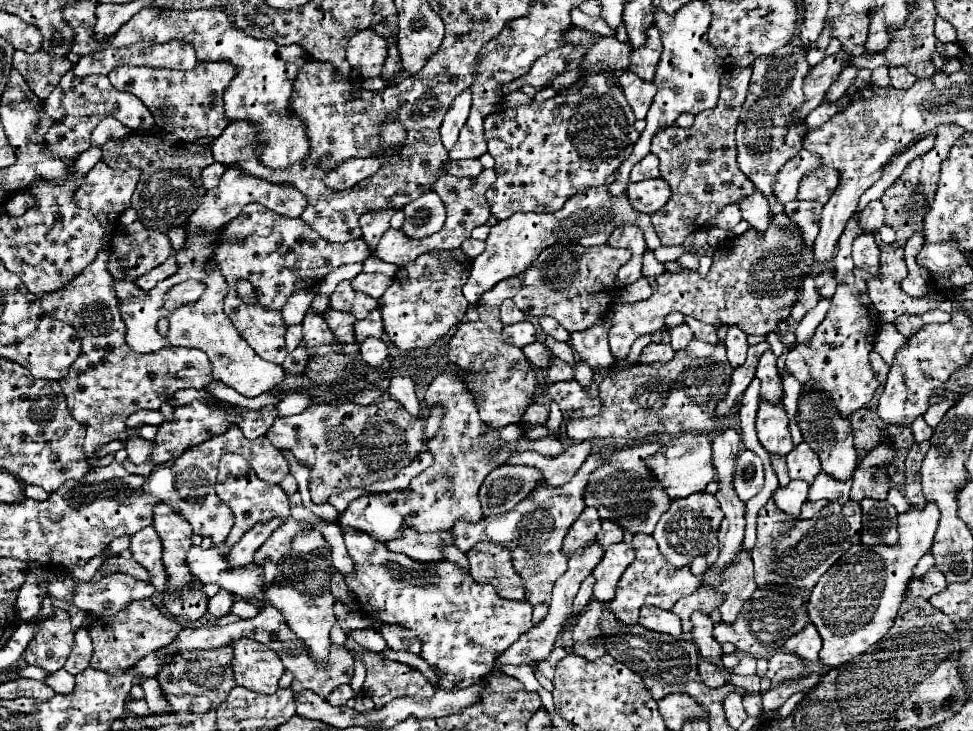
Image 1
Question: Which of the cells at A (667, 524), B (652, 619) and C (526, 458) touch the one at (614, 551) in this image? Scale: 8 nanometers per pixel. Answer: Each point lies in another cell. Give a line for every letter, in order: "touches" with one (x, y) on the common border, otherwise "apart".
A: apart
B: apart
C: apart

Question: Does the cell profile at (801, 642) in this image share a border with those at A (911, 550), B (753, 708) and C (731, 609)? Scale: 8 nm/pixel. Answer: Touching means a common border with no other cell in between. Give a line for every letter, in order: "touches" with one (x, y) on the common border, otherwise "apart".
A: touches (820, 638)
B: apart
C: apart

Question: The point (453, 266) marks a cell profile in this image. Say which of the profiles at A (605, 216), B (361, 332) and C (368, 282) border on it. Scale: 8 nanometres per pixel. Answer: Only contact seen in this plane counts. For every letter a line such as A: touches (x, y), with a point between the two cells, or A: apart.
A: touches (466, 282)
B: touches (381, 319)
C: touches (386, 289)

